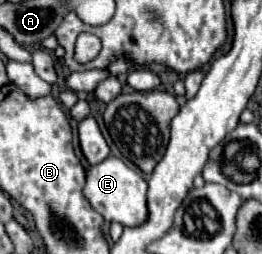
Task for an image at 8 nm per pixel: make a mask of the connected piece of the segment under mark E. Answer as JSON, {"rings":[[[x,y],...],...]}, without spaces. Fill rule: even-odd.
{"rings":[[[109,155],[105,161],[91,165],[87,169],[83,195],[107,223],[117,221],[125,227],[133,227],[147,219],[147,181],[137,167],[128,166],[122,158]]]}

